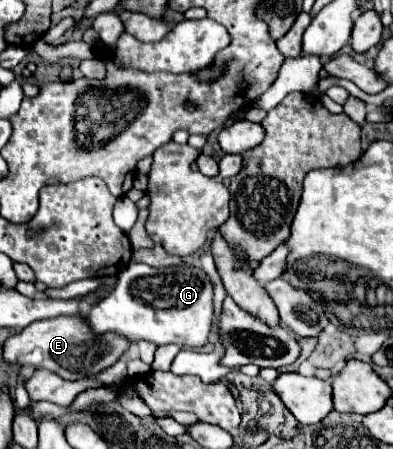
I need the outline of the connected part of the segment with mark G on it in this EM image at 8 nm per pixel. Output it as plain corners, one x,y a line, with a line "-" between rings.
131,262
121,274
115,290
91,308
87,322
95,332
119,332
131,342
149,340
157,346
179,344
201,348
213,326
213,282
201,266
183,264
173,268
151,268

